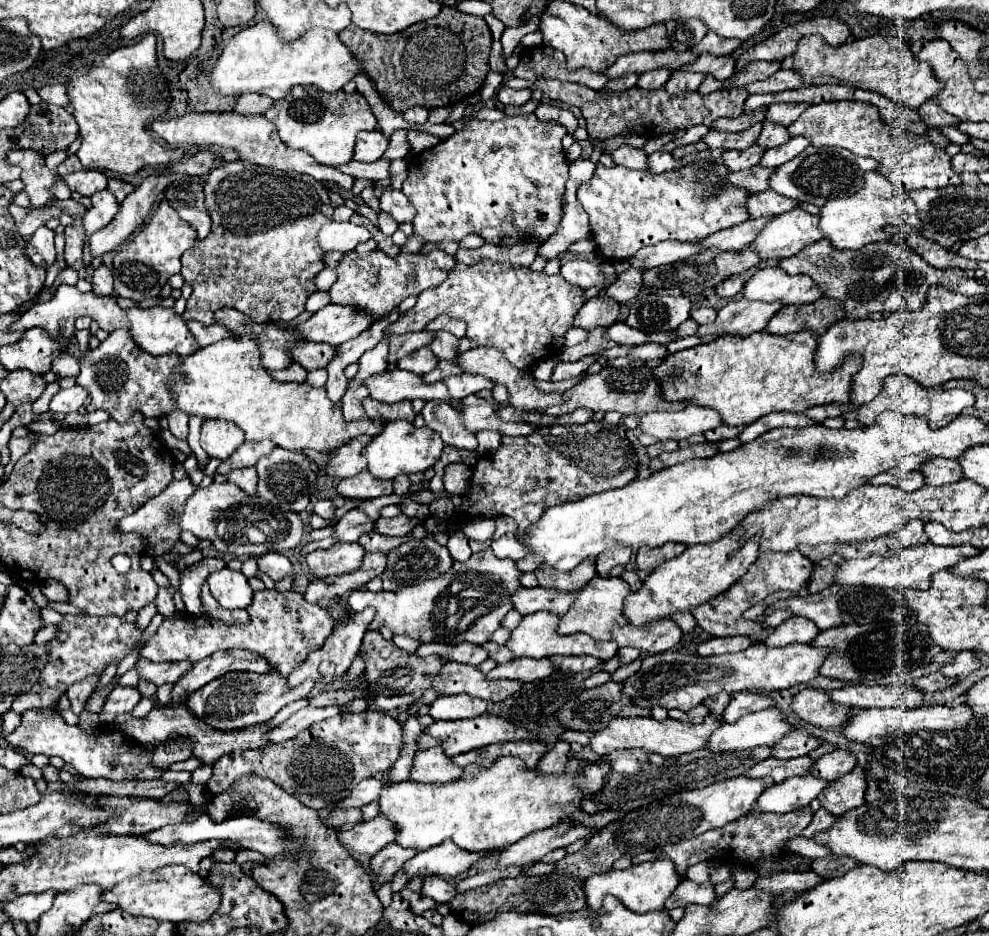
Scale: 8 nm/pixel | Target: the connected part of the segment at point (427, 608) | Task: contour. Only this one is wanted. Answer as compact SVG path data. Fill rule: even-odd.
M492 548L472 554L466 562L456 562L446 572L446 576L427 579L398 592L370 592L366 588L350 592L348 606L354 612L362 612L366 606L376 608L376 618L369 629L378 631L380 626L388 626L394 634L406 634L422 642L442 640L446 644L484 644L500 628L504 616L512 610L512 594L522 588L520 570L510 558L496 558ZM440 608L440 620L436 620L434 610Z

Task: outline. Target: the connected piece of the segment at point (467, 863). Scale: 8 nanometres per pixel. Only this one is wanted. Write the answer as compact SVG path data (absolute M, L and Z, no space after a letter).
M444 840L442 844L418 852L412 860L406 862L404 870L414 876L442 876L442 878L456 878L470 870L486 852L464 852L464 848L456 848L452 840Z

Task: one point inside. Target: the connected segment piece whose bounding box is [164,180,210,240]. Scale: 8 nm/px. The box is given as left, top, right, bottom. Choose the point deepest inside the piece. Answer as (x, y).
(187, 198)

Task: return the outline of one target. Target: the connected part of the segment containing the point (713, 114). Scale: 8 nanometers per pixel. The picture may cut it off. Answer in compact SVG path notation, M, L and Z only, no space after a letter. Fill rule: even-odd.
M536 80L534 88L540 88L544 96L580 108L582 116L588 120L588 134L592 138L612 138L612 136L626 136L626 134L640 134L644 138L656 138L662 134L670 134L680 128L692 128L704 124L708 128L714 126L718 118L736 118L742 114L744 100L748 92L744 88L724 88L712 94L698 94L686 92L686 96L670 96L664 88L660 90L642 90L638 86L626 92L606 92L606 90L592 90L582 84L570 84L560 80Z

